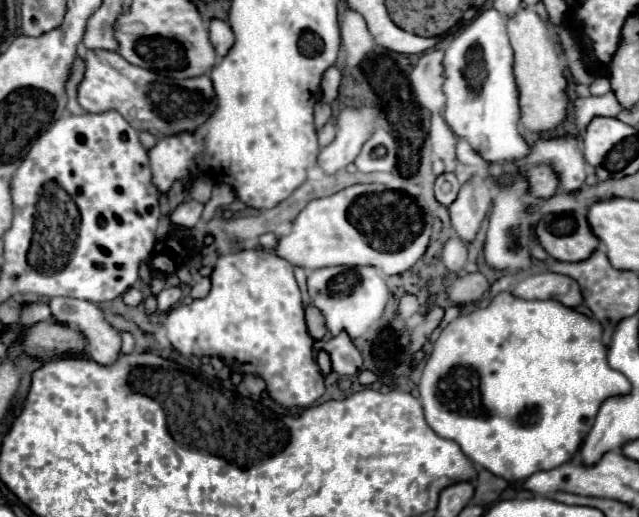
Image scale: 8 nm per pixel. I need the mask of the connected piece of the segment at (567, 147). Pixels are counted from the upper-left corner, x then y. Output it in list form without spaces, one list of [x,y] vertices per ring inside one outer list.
[[[573,136],[537,140],[533,144],[533,154],[525,158],[525,164],[549,162],[561,178],[561,188],[569,194],[577,194],[585,186],[585,158],[581,154],[581,144]]]

